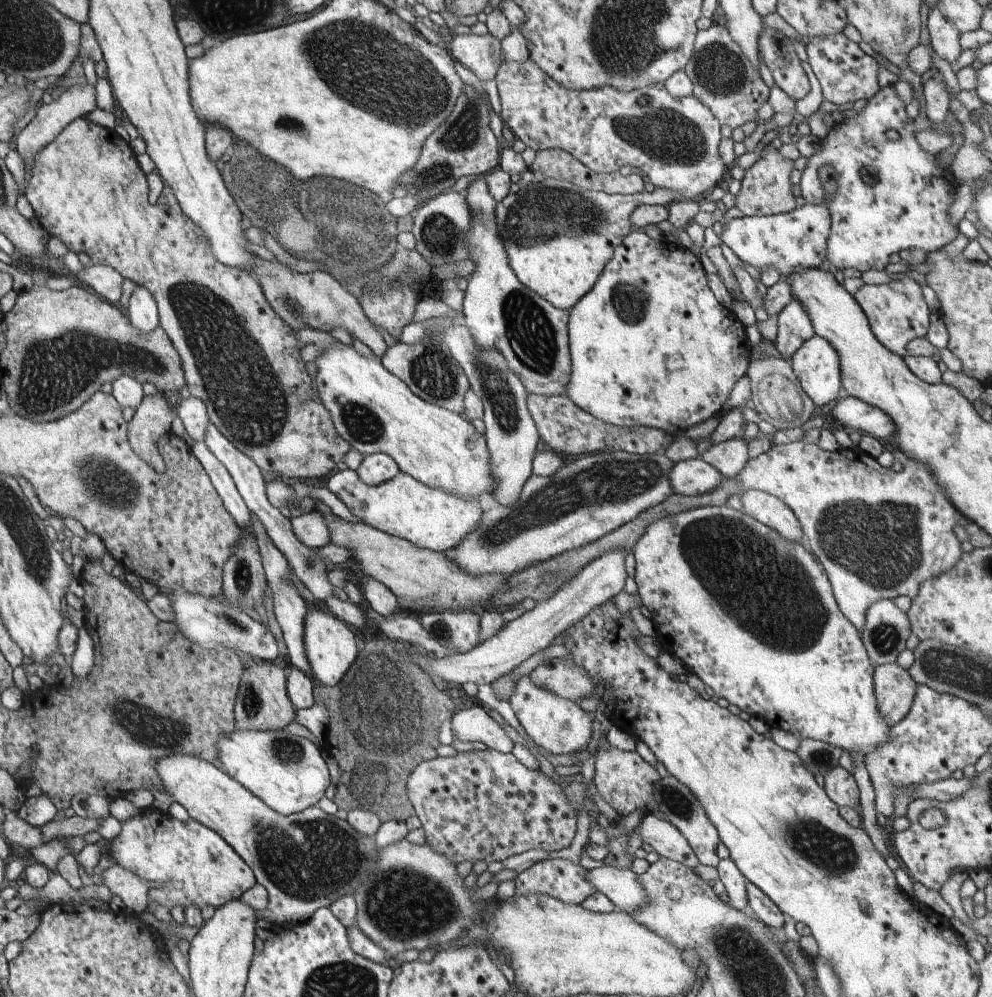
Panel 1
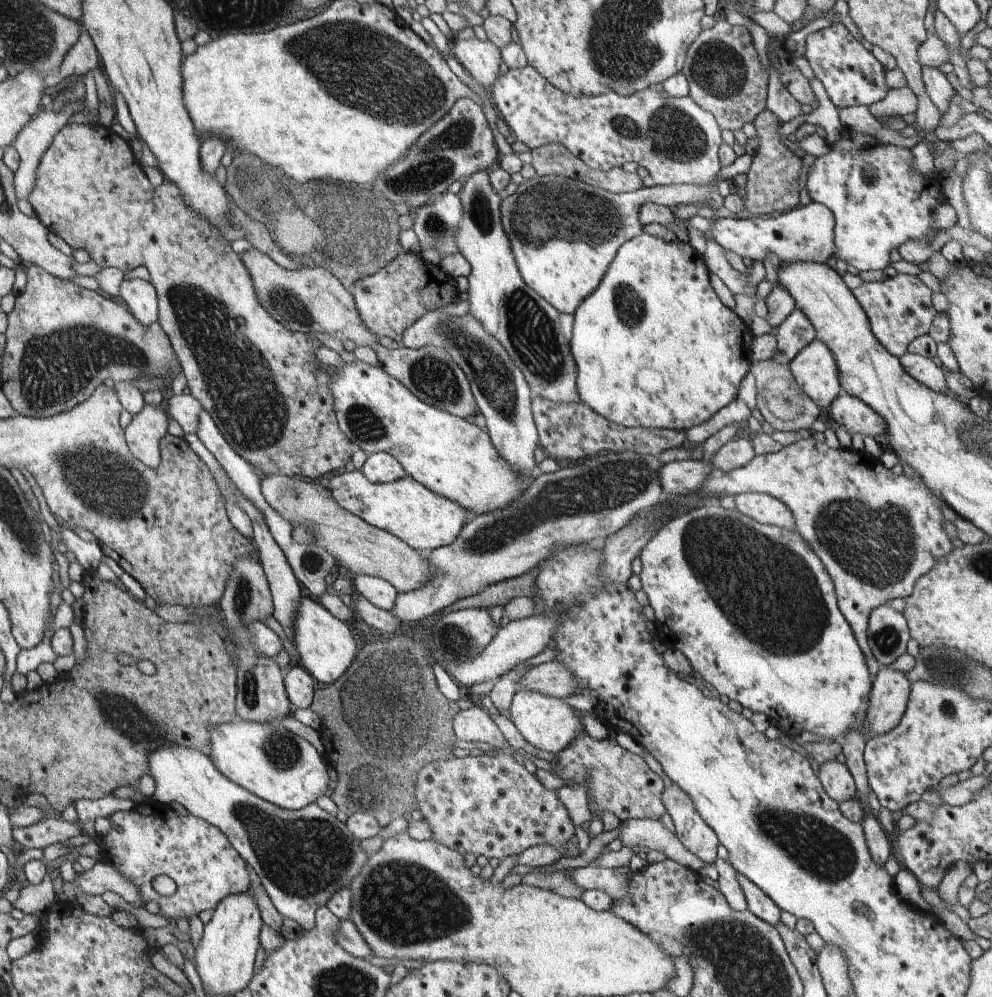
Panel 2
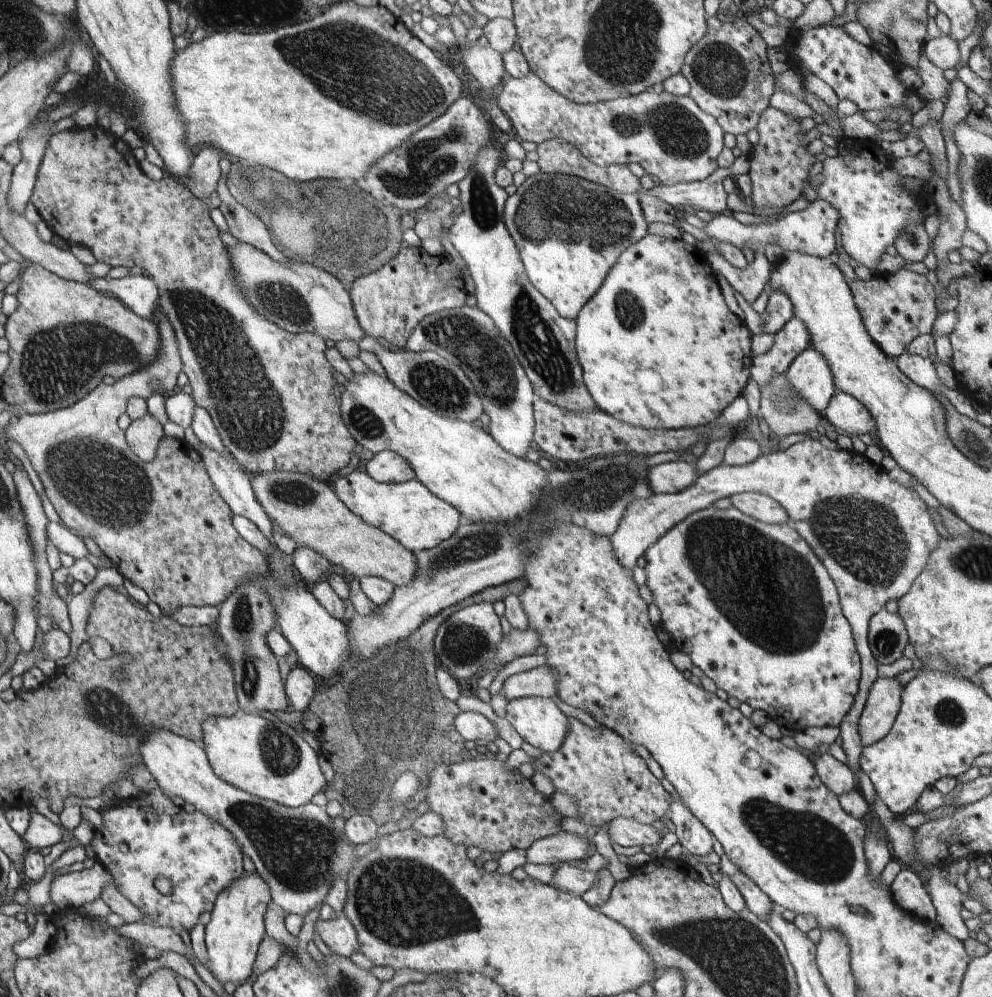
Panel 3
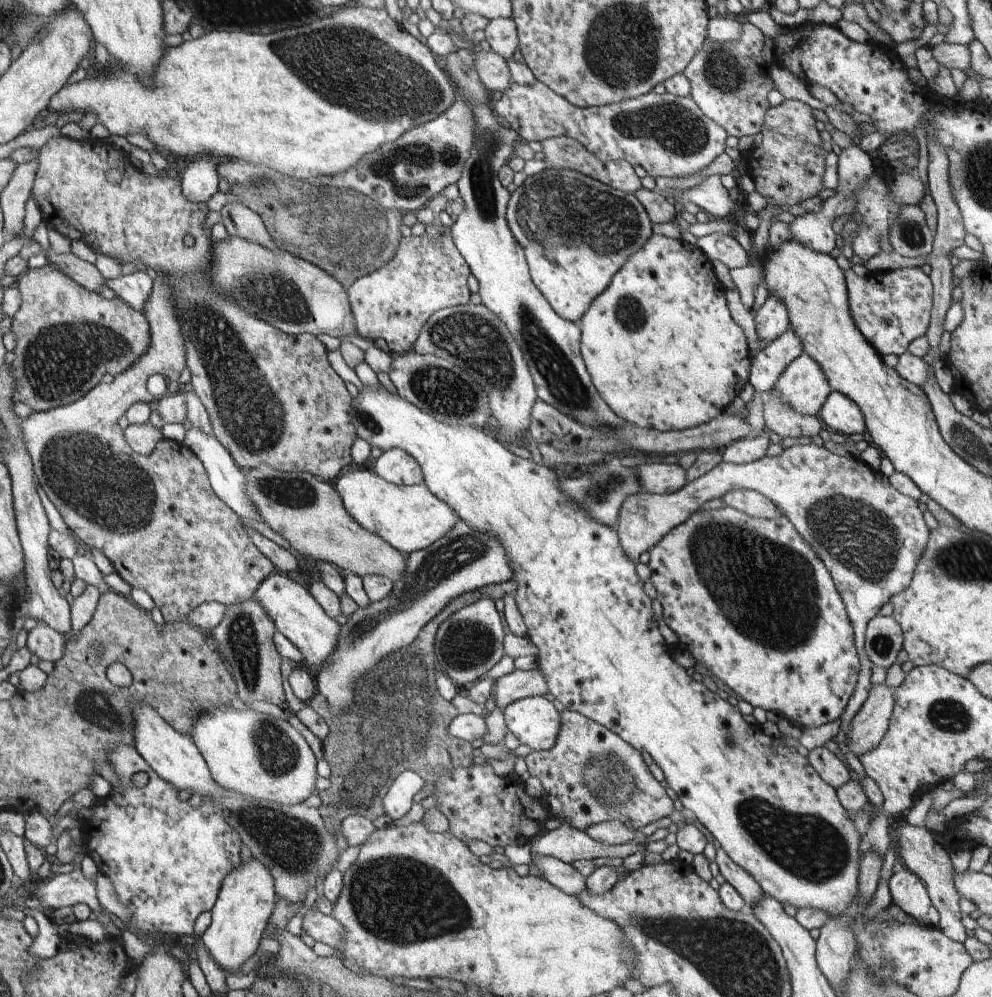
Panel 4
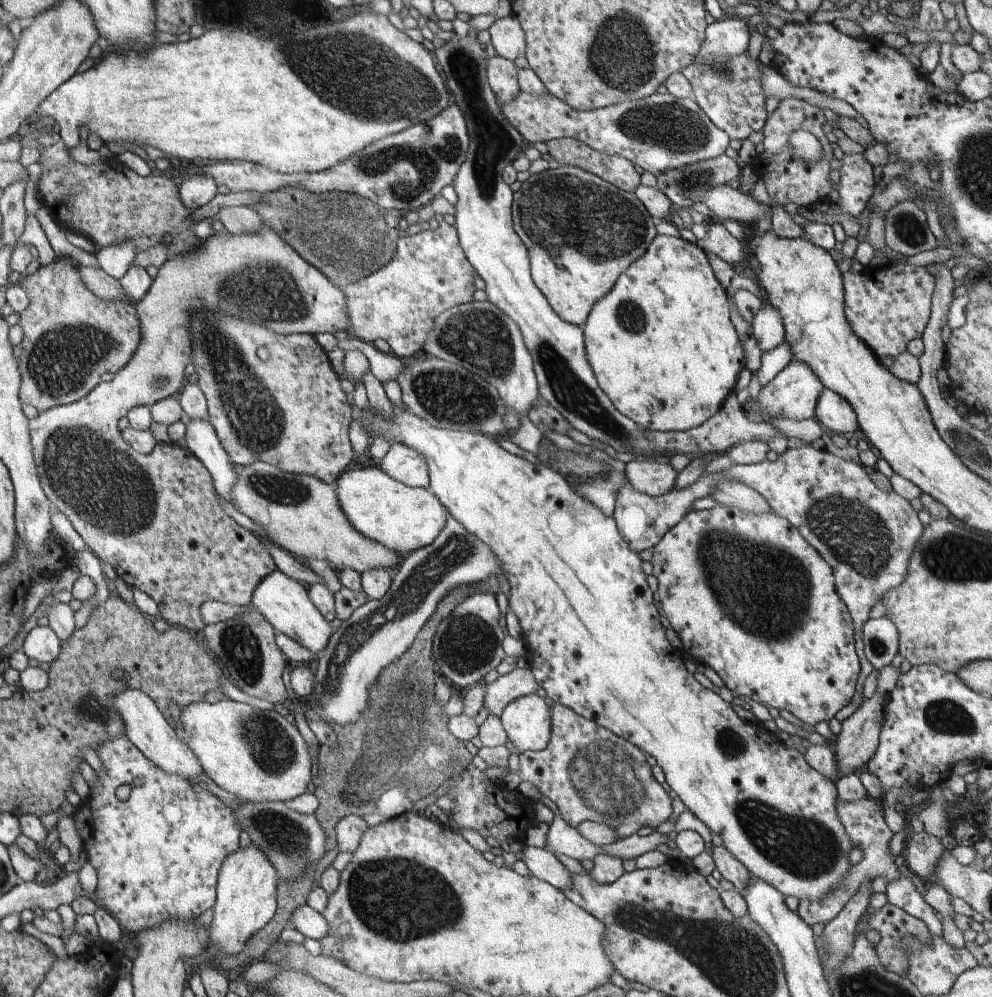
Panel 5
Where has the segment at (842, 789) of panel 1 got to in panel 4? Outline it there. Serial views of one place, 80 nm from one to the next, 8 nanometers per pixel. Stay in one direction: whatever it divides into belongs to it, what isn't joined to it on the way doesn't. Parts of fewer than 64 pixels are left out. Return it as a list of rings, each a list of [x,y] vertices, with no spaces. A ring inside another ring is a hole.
[[[826,747],[814,748],[808,754],[807,760],[820,778],[836,790],[854,776],[844,759]]]

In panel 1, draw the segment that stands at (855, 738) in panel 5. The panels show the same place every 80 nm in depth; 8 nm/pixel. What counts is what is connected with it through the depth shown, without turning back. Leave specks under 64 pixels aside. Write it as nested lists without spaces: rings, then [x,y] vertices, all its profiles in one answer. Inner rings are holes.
[[[896,661],[874,666],[873,678],[878,712],[888,726],[894,727],[910,712],[918,684],[910,676],[909,670]]]

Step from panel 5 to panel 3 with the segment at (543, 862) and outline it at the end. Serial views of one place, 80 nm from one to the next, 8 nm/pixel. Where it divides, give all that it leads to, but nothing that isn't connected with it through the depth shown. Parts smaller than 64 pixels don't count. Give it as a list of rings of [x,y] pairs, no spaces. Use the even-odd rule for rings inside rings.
[[[561,863],[554,870],[551,884],[559,890],[581,896],[596,884],[596,880],[598,880],[598,872]]]

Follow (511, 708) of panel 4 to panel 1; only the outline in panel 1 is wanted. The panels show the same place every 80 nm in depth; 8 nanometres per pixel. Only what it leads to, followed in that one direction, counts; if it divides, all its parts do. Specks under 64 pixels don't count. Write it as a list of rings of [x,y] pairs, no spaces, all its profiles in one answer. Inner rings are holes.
[[[530,673],[516,680],[514,694],[508,698],[508,702],[526,734],[548,753],[575,754],[584,751],[592,739],[592,725],[595,721],[593,714],[584,711],[576,701],[562,698],[546,688],[536,686],[530,680]]]

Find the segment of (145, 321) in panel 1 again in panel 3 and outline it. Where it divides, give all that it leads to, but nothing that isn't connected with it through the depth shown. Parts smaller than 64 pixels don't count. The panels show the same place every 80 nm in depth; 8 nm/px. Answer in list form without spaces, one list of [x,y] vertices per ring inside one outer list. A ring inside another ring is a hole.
[[[147,274],[126,276],[118,280],[94,277],[87,284],[96,291],[107,289],[112,292],[125,303],[126,308],[144,320],[152,321],[156,308],[159,308],[158,289]]]

